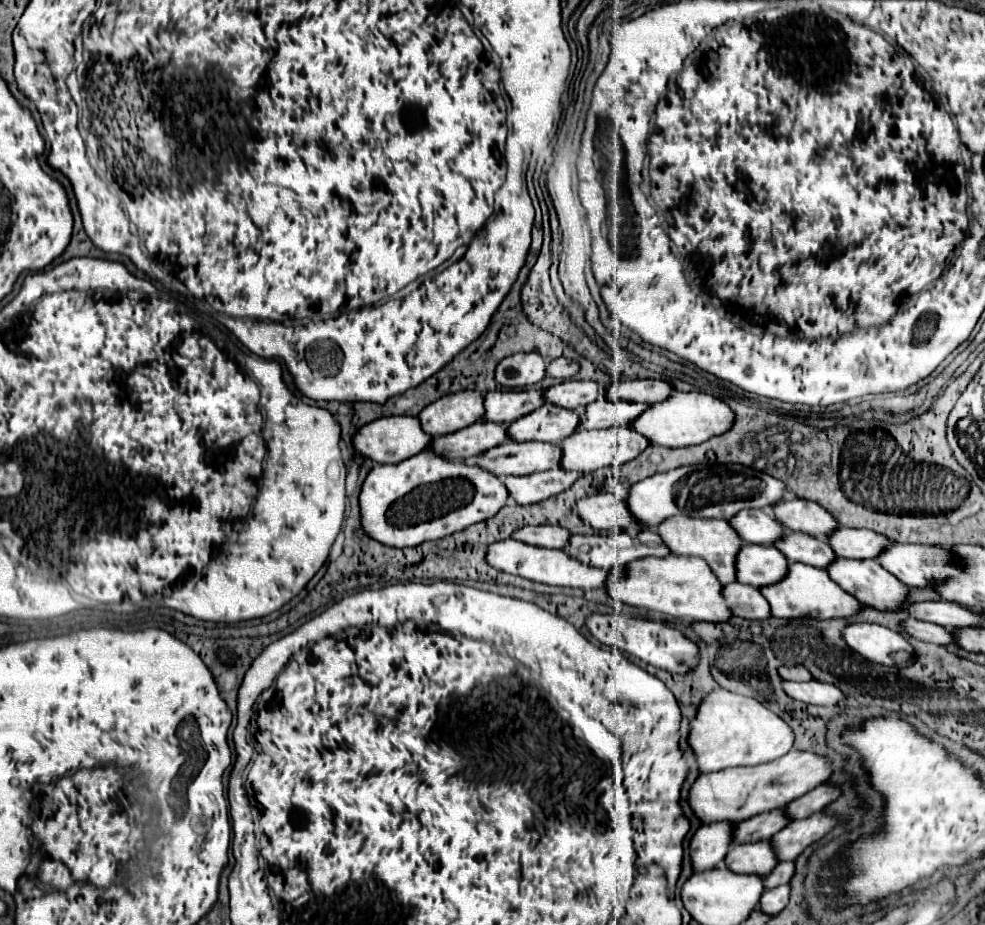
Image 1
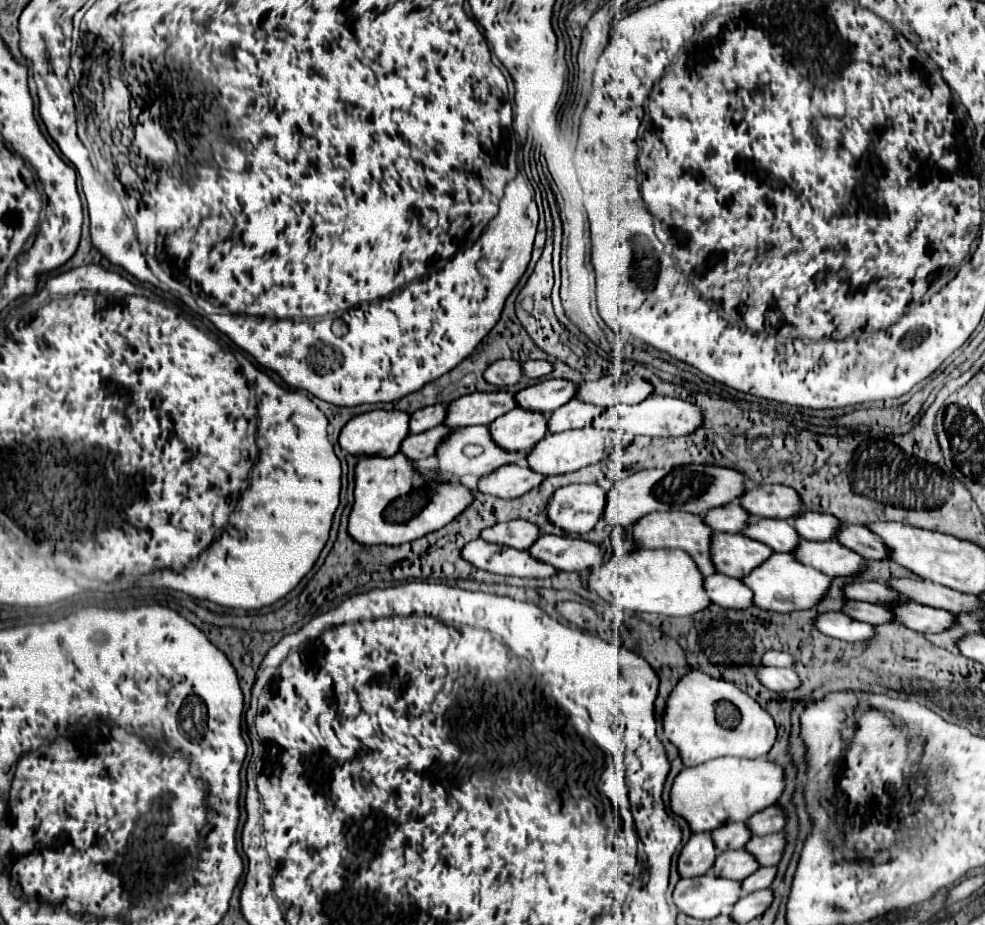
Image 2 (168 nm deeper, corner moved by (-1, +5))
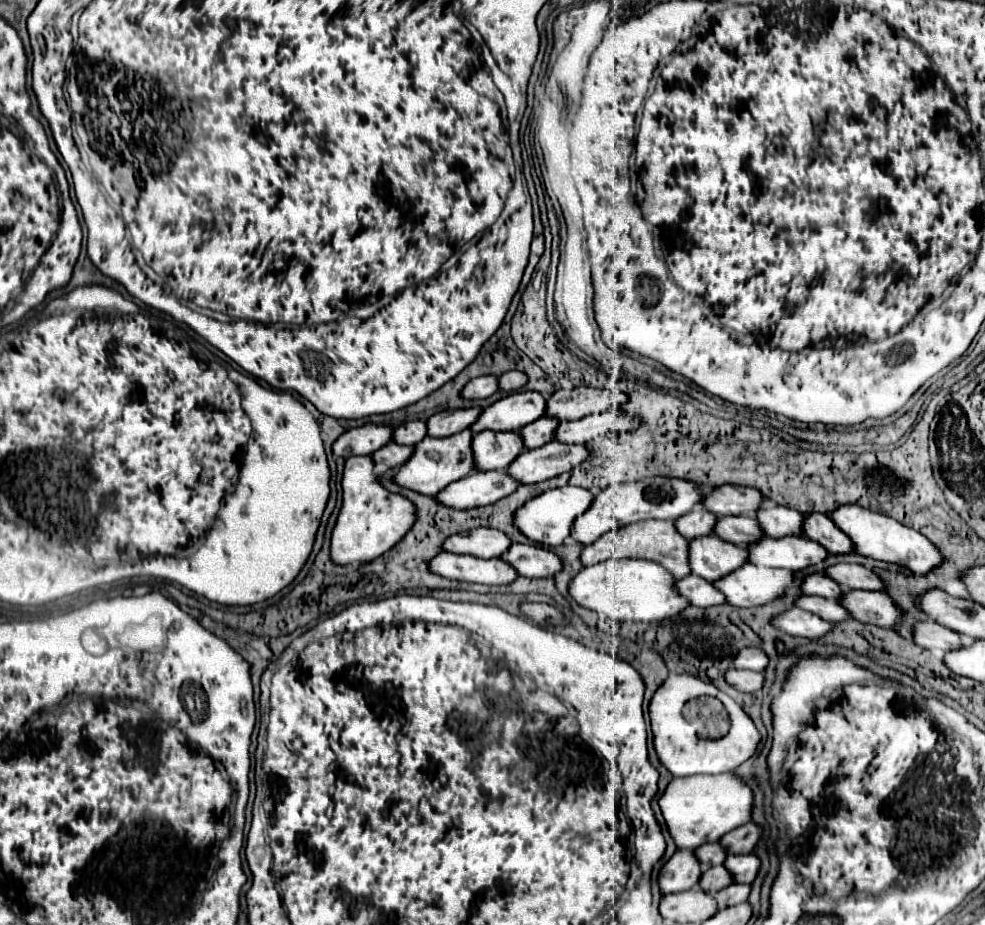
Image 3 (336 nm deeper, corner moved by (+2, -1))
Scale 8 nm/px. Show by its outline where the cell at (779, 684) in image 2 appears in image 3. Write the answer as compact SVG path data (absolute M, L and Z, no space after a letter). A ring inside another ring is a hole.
M730 668L730 670L724 674L724 680L726 680L728 686L732 686L734 690L740 690L740 692L756 692L756 690L760 690L762 684L764 684L762 672L736 670L736 668Z

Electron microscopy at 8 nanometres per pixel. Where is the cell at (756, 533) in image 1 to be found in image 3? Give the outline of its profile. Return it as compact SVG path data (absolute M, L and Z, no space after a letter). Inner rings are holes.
M702 504L694 506L694 510L690 514L684 514L682 518L676 520L678 532L686 538L686 540L694 540L698 536L706 536L714 530L716 524L716 516L710 514L708 510L704 510Z

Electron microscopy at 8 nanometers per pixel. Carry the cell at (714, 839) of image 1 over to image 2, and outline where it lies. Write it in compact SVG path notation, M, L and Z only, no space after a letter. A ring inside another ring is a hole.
M693 834L679 854L677 870L681 878L701 876L713 868L715 844L711 834Z

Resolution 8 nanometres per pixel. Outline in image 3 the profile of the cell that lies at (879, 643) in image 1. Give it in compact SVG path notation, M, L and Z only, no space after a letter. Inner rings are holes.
M790 608L782 614L778 614L778 618L774 618L772 626L790 636L806 636L806 638L820 638L832 630L830 622L824 622L822 618L818 618L806 610L798 610L798 608Z

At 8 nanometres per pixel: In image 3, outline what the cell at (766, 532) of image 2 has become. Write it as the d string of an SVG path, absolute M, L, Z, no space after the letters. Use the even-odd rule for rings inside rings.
M726 516L714 524L714 534L732 544L750 544L762 536L754 516Z

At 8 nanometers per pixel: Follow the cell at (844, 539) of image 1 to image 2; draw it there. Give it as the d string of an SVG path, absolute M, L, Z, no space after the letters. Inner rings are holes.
M803 512L793 520L793 526L797 528L797 534L805 540L817 540L827 542L835 540L837 532L841 530L841 520L829 514L817 514L817 512Z

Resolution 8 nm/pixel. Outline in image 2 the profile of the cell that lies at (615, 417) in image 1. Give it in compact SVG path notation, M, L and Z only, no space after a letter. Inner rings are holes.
M573 398L569 404L563 408L557 408L557 412L551 412L549 416L549 432L563 432L563 430L573 430L573 428L585 428L601 416L605 408L595 406L595 404L585 404L577 398Z

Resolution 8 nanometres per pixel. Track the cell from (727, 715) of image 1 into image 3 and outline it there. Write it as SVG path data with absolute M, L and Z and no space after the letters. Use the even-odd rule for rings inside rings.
M670 674L656 690L650 702L650 718L652 718L652 734L654 734L654 750L658 754L658 760L672 772L674 778L678 776L694 776L694 774L722 774L732 772L736 766L740 766L744 760L748 760L760 742L760 734L754 726L754 722L744 714L744 710L724 692L720 692L716 686L702 682L696 676L690 674ZM696 696L716 696L726 712L730 714L730 732L720 740L702 740L696 736L696 732L688 726L684 720L680 708L684 702Z

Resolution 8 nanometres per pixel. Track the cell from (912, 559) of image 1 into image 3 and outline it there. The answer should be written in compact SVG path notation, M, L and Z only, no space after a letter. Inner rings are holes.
M810 514L804 518L802 524L802 534L806 538L812 538L820 546L824 546L830 554L840 554L840 552L852 552L850 548L850 538L840 532L840 528L826 516L826 514Z

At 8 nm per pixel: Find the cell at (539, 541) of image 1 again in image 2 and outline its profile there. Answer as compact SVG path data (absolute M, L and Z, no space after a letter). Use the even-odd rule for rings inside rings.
M511 520L511 522L501 522L483 530L481 538L487 542L511 546L517 550L529 550L529 544L541 538L541 530L533 522Z

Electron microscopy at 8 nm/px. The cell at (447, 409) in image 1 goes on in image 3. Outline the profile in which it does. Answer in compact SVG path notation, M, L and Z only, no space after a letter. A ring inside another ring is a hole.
M422 420L406 422L406 424L398 426L398 428L394 428L394 432L392 432L392 440L396 444L402 444L402 446L414 446L424 436L426 436L426 424Z

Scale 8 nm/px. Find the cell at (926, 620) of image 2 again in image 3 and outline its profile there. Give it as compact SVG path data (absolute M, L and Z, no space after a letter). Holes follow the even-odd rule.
M850 590L838 600L838 604L850 610L850 618L862 624L874 624L882 628L894 628L900 620L900 608L890 600L884 592L868 592L868 590Z

